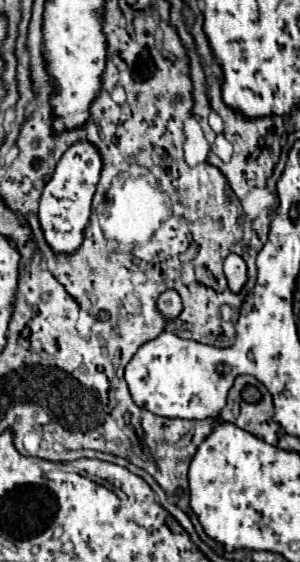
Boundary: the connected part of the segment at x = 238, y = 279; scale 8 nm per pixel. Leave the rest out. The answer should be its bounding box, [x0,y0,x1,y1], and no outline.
[223,255,247,293]

